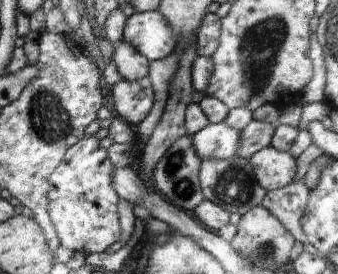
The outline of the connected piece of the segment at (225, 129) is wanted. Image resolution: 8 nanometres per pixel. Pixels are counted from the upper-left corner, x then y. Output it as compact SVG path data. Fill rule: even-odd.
M208 123L202 130L192 136L192 148L203 158L218 160L236 156L237 146L240 145L239 130L226 123Z

